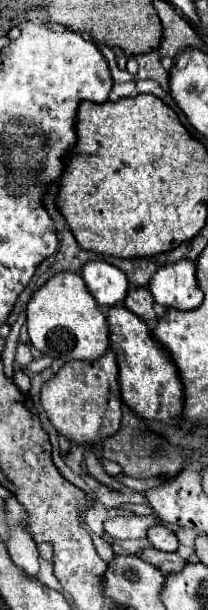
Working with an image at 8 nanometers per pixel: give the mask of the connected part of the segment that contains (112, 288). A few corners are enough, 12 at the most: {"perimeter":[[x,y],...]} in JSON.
{"perimeter":[[104,260],[84,264],[90,294],[102,308],[122,304],[126,274]]}

